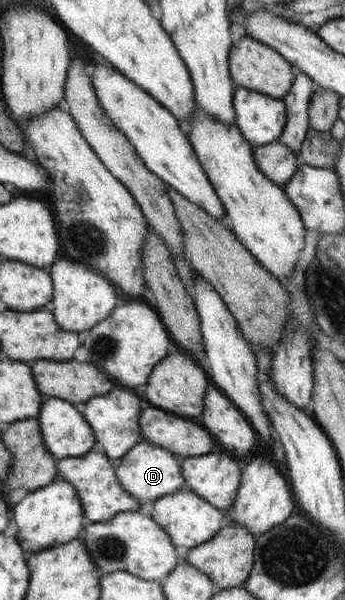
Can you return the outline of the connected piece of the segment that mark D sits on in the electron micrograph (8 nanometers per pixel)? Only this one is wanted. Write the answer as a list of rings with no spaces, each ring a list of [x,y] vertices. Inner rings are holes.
[[[143,440],[132,447],[131,452],[125,458],[117,461],[115,467],[124,492],[128,492],[128,495],[144,504],[149,501],[155,502],[159,498],[175,494],[185,488],[187,480],[184,478],[181,463],[182,459],[175,453],[165,451],[160,446]]]

